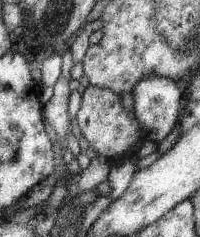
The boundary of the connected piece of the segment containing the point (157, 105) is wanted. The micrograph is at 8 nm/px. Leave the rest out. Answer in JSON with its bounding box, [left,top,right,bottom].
[132,78,184,142]

